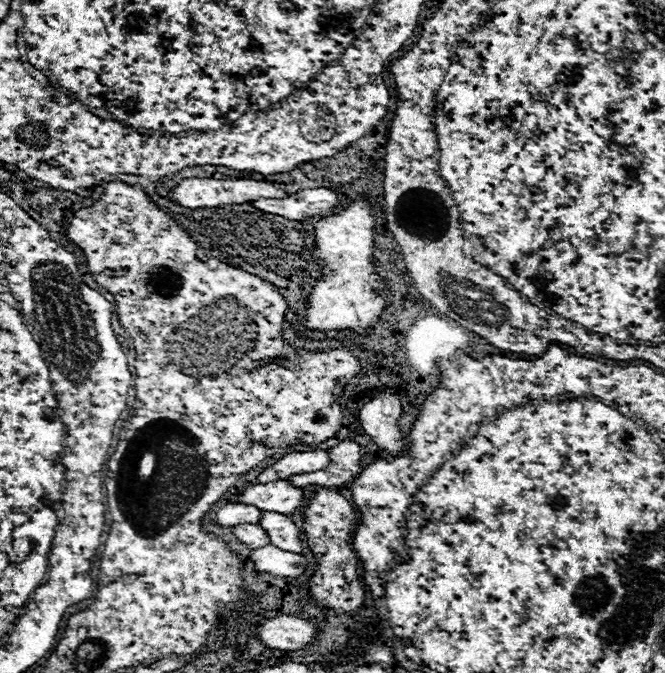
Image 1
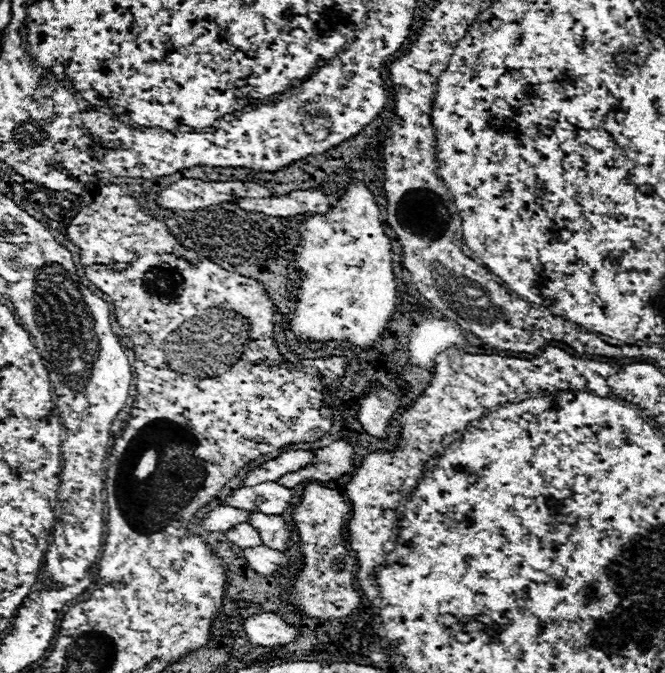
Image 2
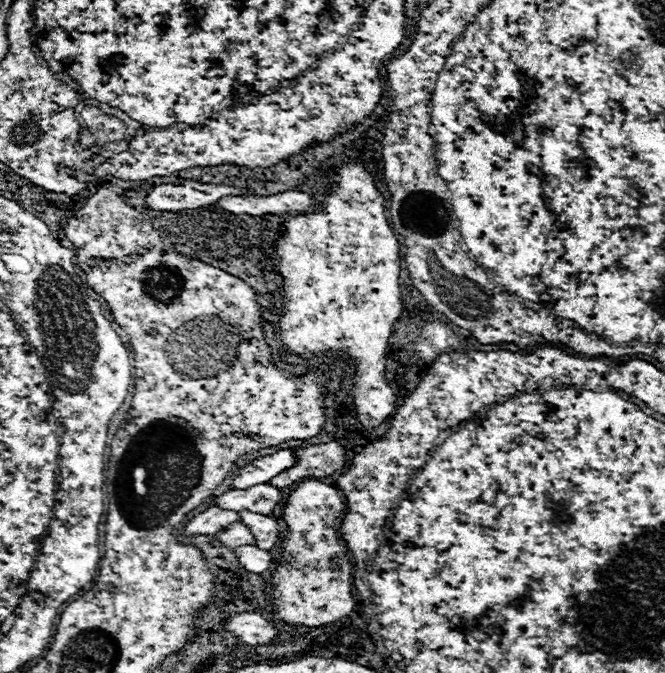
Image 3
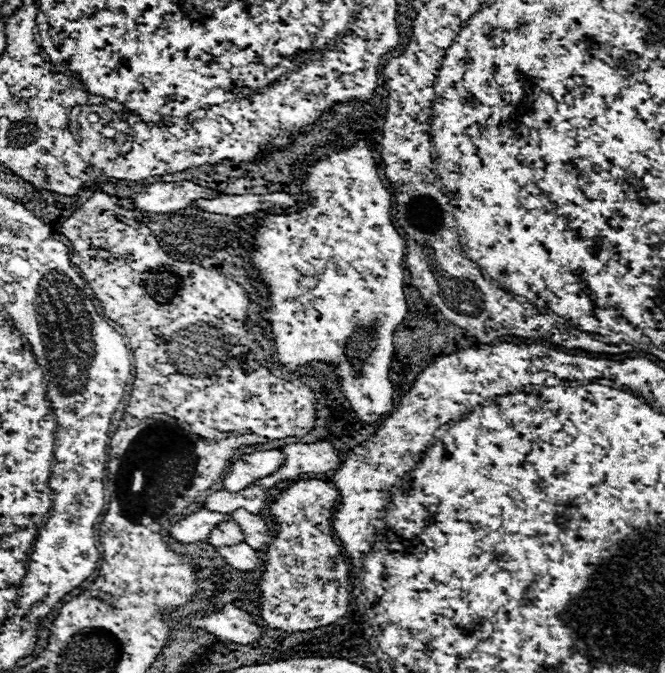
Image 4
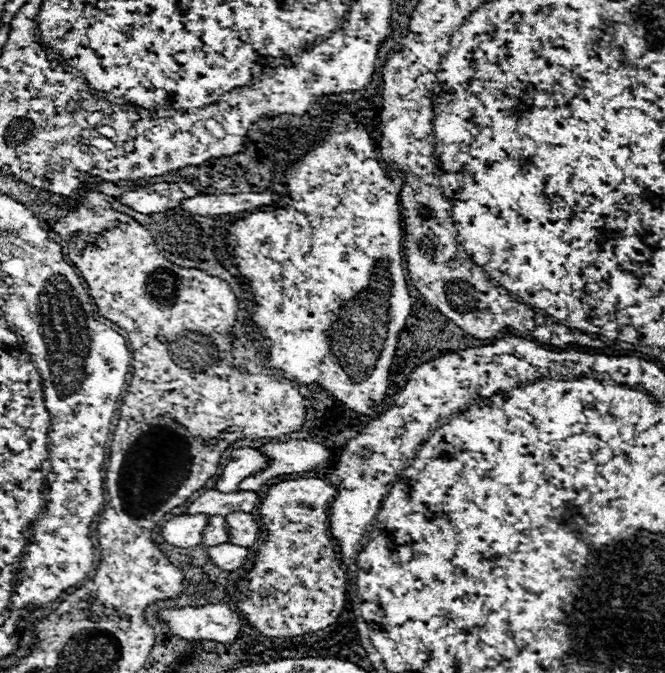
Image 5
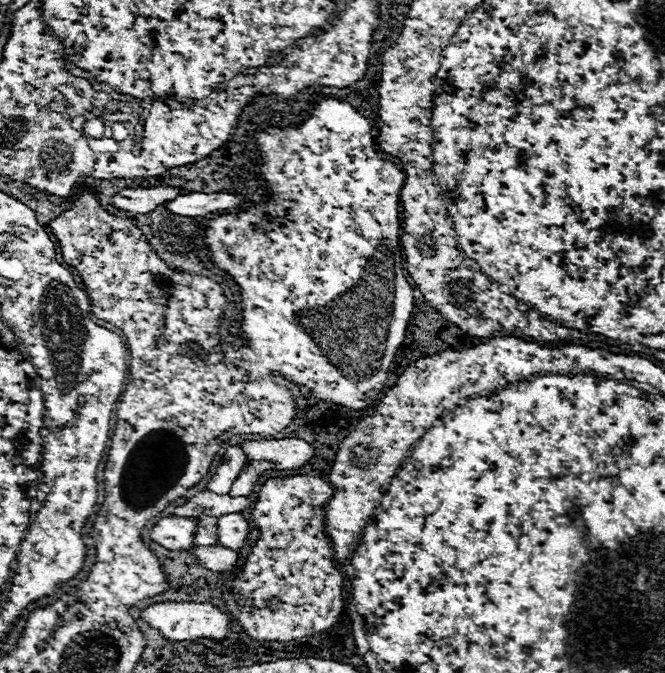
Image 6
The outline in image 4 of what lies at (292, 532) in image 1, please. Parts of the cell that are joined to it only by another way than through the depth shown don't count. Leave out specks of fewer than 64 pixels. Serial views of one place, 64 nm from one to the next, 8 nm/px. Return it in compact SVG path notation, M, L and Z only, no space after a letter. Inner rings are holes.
M232 512L232 522L236 522L244 534L244 542L256 550L262 550L272 540L272 532L262 516L254 516L250 512Z

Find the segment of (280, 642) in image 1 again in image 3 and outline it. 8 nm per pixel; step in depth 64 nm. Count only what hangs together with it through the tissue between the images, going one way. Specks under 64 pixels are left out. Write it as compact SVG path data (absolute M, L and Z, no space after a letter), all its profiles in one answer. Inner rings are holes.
M236 612L230 614L224 624L228 632L232 632L242 644L268 644L276 636L276 628L272 622L268 622L266 616L256 612Z

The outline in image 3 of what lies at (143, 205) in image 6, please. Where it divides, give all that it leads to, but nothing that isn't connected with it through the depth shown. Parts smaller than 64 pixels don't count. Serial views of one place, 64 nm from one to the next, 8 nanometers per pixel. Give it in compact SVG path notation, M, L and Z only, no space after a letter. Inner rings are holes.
M180 180L178 184L160 184L150 190L144 198L144 204L150 210L158 212L180 212L206 208L224 196L244 196L242 188L232 186L216 186L216 184L200 184L194 180Z

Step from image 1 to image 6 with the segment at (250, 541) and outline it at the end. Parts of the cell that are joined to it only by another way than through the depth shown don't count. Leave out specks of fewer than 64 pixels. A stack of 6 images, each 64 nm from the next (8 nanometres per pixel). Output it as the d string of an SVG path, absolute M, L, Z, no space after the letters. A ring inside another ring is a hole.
M200 516L198 526L194 532L194 544L196 546L212 546L216 542L216 518Z

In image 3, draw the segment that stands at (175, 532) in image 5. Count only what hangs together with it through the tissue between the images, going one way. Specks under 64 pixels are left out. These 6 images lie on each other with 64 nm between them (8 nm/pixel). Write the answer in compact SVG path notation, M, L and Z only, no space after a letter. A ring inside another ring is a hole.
M212 506L208 510L196 514L194 518L190 518L184 524L182 534L184 536L212 536L236 520L240 520L236 512L222 512L220 508Z

